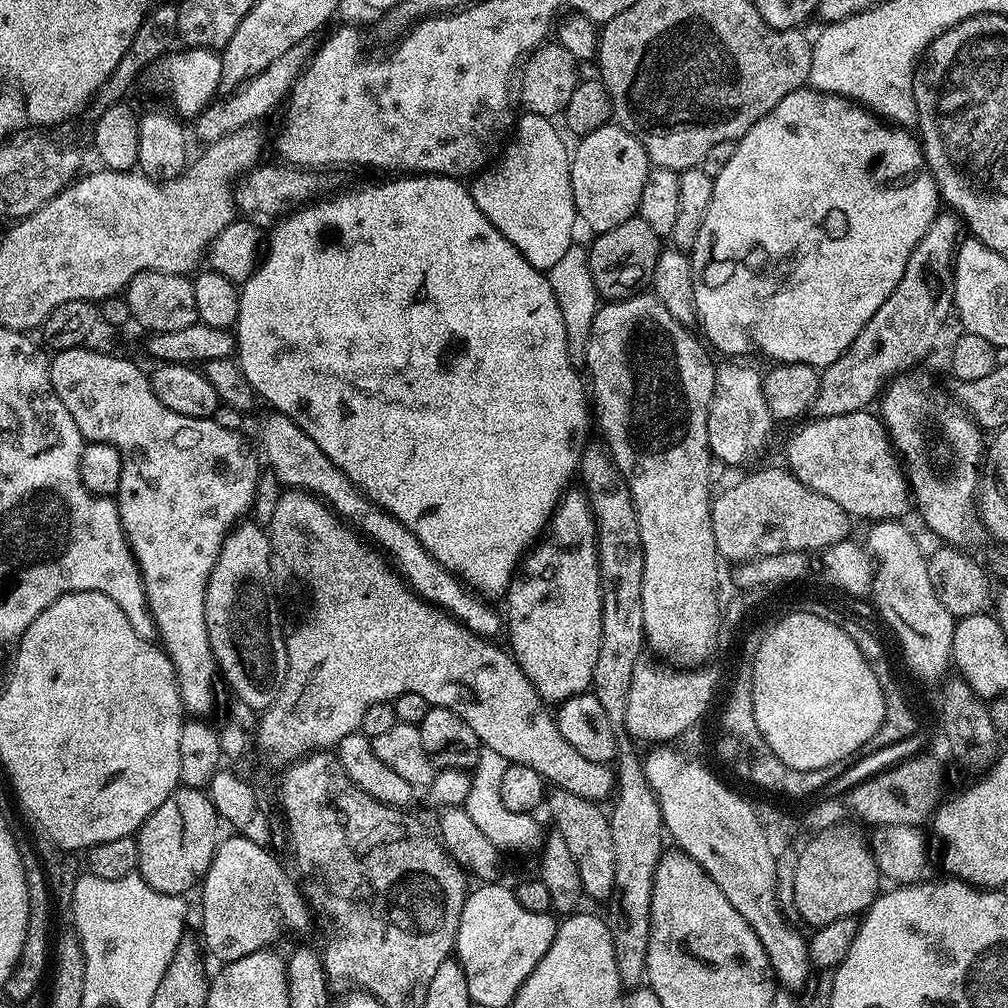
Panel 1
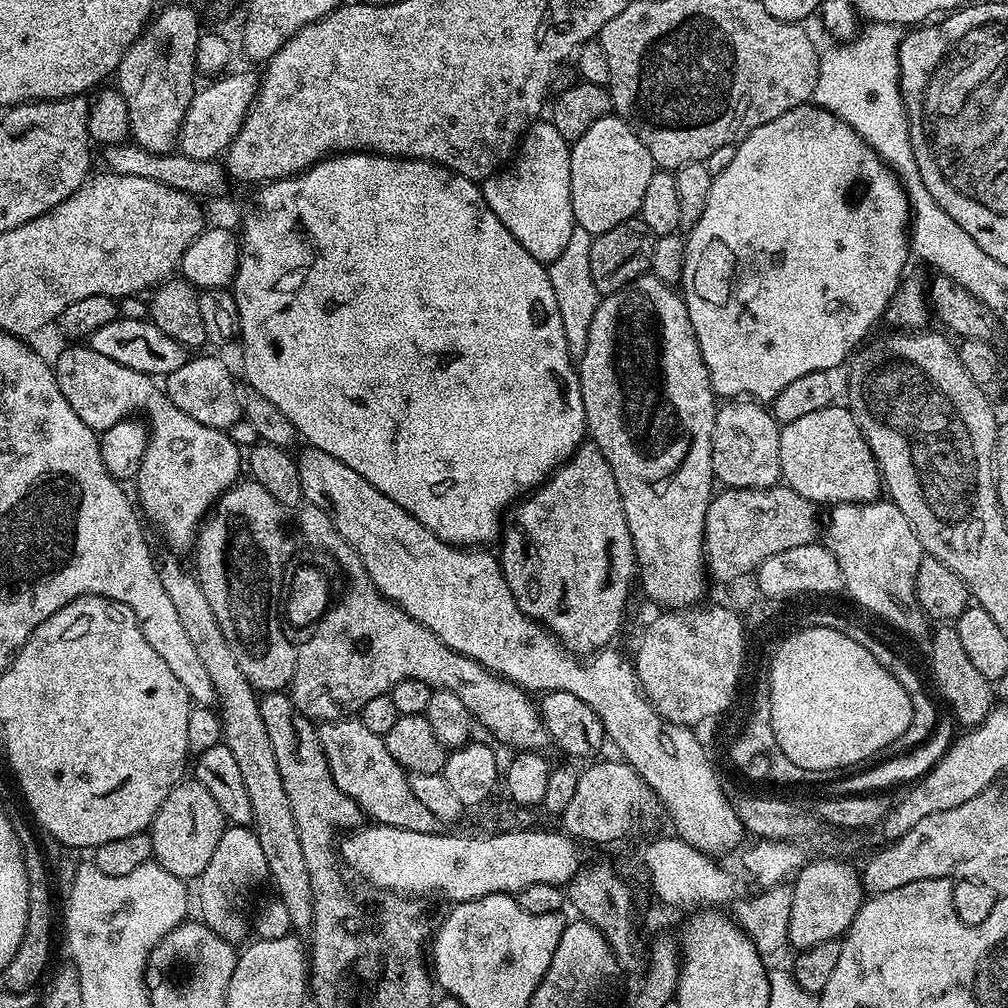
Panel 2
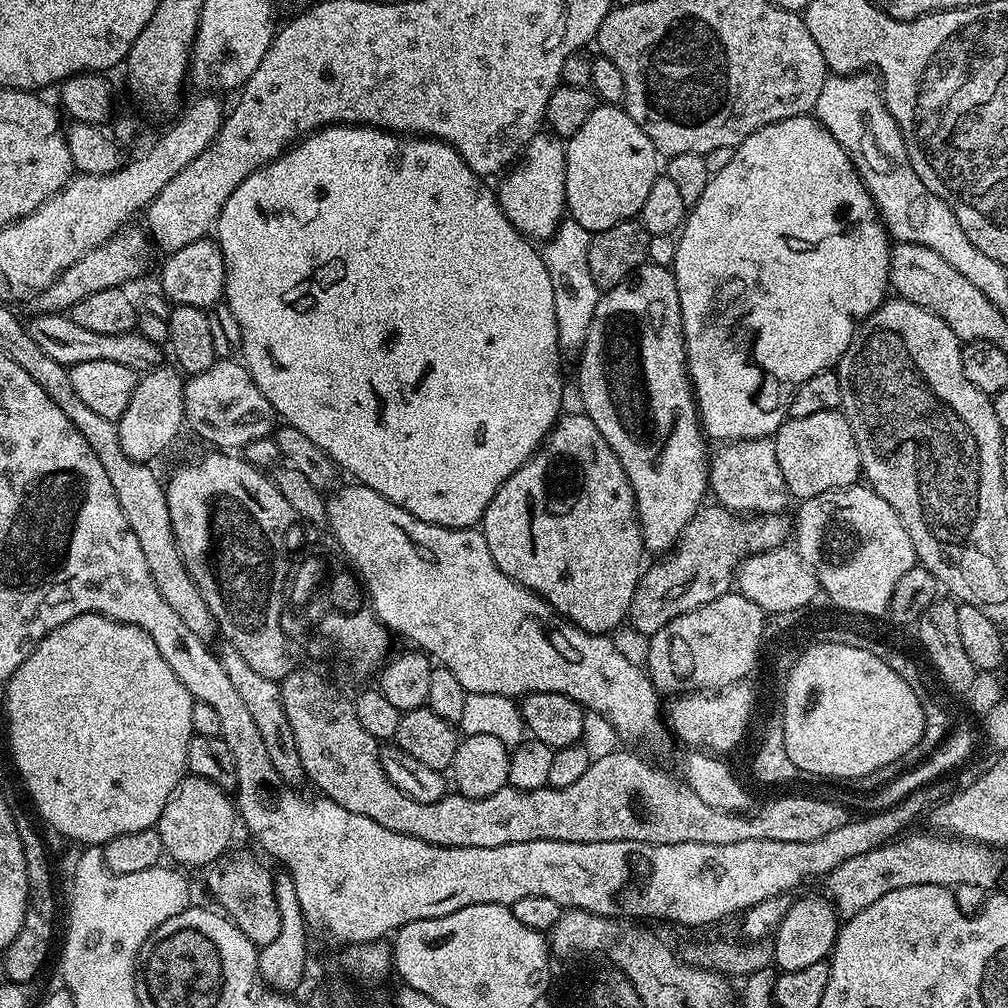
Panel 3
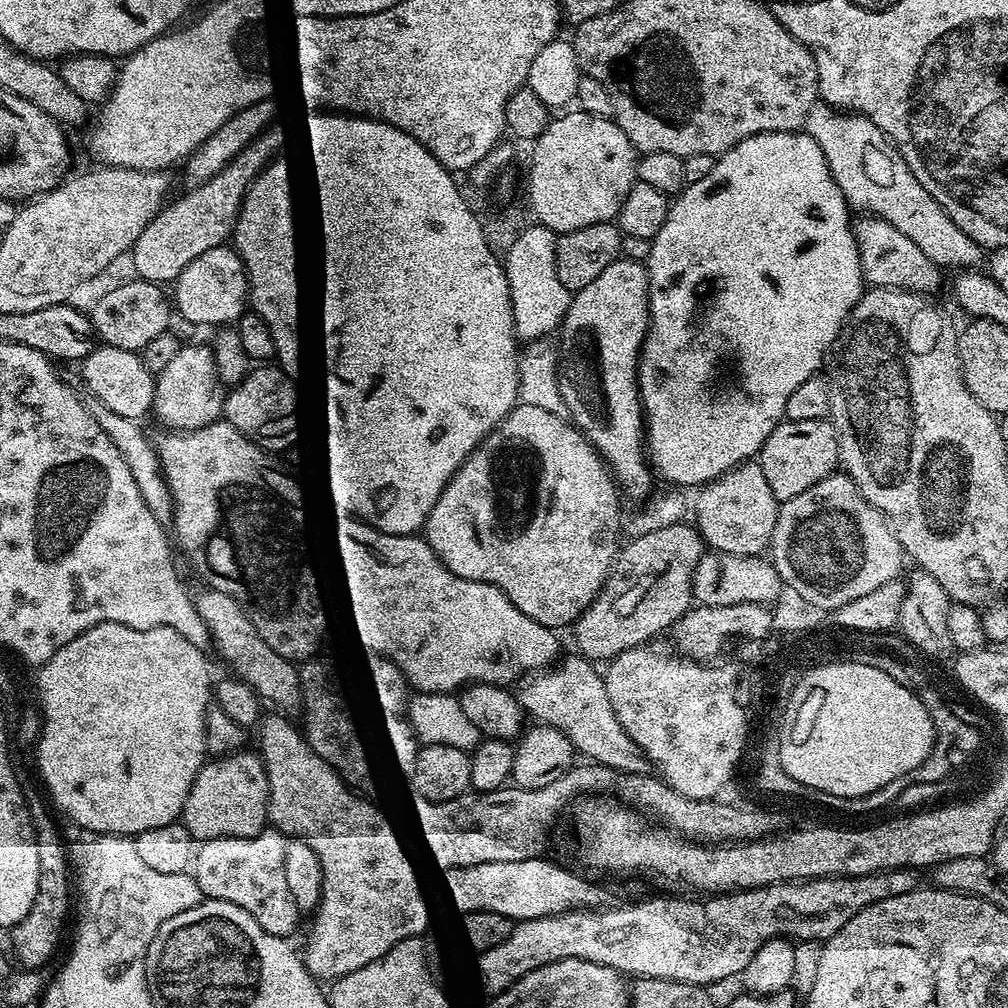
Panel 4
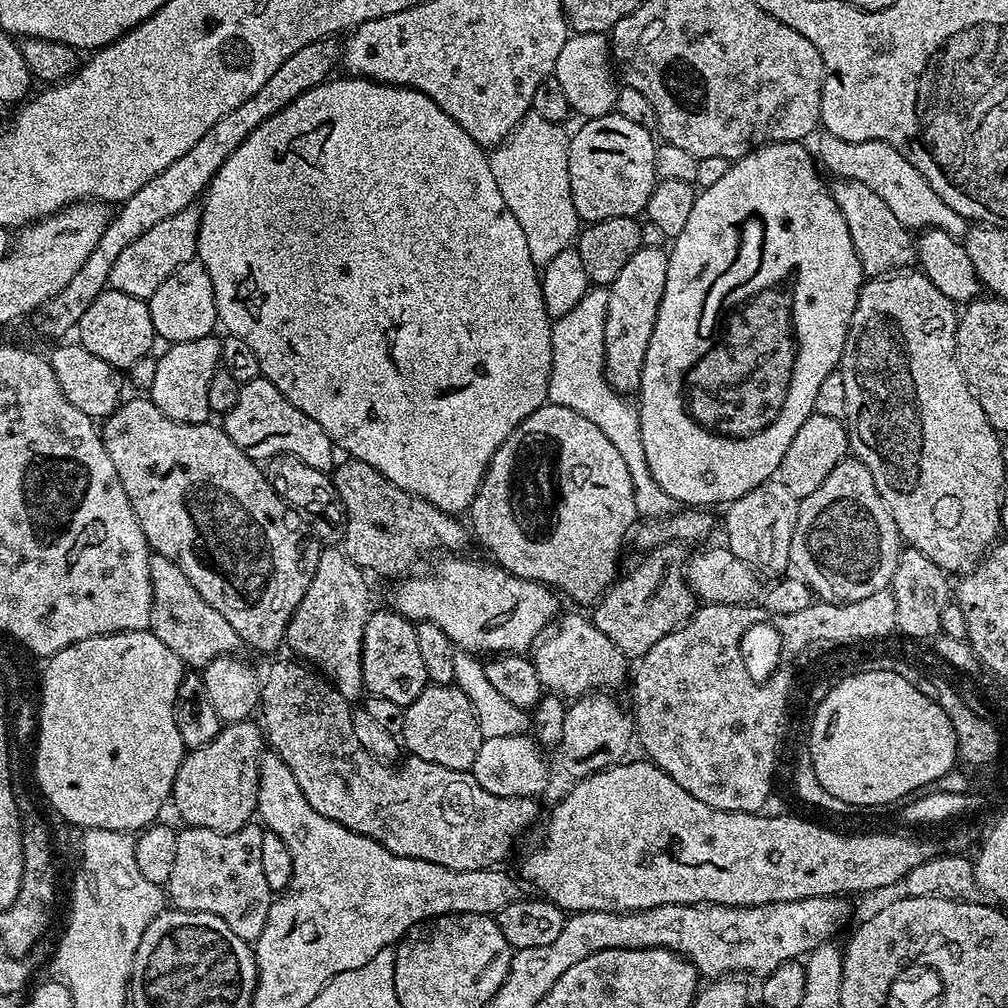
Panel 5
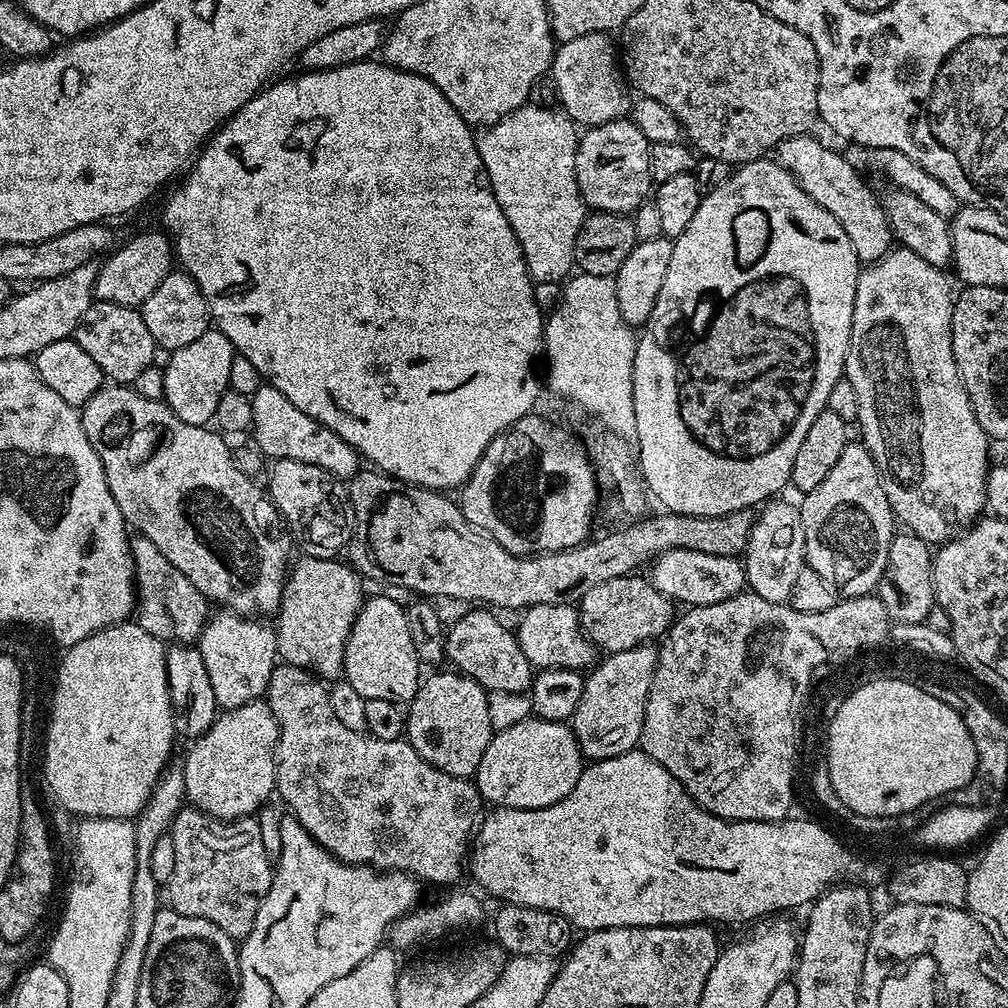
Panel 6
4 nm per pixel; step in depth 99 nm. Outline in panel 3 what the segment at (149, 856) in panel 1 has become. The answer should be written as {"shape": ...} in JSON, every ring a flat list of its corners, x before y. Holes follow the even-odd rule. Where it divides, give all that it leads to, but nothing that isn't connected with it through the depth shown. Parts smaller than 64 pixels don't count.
{"shape":[[188,774,170,794,154,827,162,838,165,853,173,856,177,865,185,864,180,865,185,869,203,869,215,864,229,851,228,843,236,832,236,824,238,828,238,813,233,797,225,789,214,786,214,782]]}

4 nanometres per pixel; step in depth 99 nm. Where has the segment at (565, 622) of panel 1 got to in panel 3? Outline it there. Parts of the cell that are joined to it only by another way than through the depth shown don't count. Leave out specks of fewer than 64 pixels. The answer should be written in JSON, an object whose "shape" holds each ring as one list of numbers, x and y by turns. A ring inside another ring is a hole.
{"shape":[[583,414,561,415,551,432,548,433,548,438,543,445,537,448,536,453,496,491,490,506,486,506,484,511,482,531,486,538,486,546,490,546,490,554,498,566,498,570,502,570,502,574,506,574,515,584,521,584,523,588,528,588,535,596,541,596,557,616,568,620,571,624,578,625,582,631,612,634,615,633,615,628,623,620,625,623,629,619,632,611,632,599,637,586,640,585,642,565,645,563,643,560,644,556,646,557,644,539,640,533,640,519,636,513,636,499,626,470,622,470,622,462,618,462,614,450,610,450,610,442,606,442,606,438,602,438,598,426,594,426,594,422,590,422,588,416]]}

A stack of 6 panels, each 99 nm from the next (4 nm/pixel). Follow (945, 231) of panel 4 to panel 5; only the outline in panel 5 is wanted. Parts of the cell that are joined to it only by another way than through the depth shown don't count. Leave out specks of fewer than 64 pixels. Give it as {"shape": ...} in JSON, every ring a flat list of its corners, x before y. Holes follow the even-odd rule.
{"shape":[[824,134,820,140,820,156,824,159,823,167,836,172,837,177,854,182,862,182,862,186,870,186,902,226,910,230,923,230,926,228,937,228,946,230,946,234,957,238,968,235,969,221,958,214,958,210,950,210,938,194,934,194,934,186,922,178,922,174,916,169,915,163,901,149,887,144,885,140,871,140,870,142,846,142,842,138]]}

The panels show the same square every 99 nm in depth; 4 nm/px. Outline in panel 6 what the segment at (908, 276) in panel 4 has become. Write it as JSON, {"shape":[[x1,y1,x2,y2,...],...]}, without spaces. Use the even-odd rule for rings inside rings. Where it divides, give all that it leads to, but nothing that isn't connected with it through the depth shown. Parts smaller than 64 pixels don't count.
{"shape":[[805,134,778,144,776,158,799,181,806,194,818,202,818,206,838,218,860,261,880,260,893,247,892,228,888,225,888,215,884,212,881,197,875,196,864,185,863,175,842,152,838,153,814,139,813,135]]}

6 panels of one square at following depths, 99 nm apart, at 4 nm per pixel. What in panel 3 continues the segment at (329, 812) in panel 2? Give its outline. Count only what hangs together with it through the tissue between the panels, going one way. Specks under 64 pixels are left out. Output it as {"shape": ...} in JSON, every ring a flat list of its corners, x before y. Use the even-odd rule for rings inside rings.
{"shape":[[221,641,220,648,216,653,223,664,223,669,229,675,230,682,233,683,234,690,238,692,239,698,249,708,249,713,254,719,254,724,258,728,258,734,265,743,266,752,270,757,271,765,280,779,289,786,298,786,305,779,304,767,298,757,297,744,294,742,293,732,290,730,289,720,286,718,284,707,281,702,280,685,277,681,264,678,256,670,247,665,234,646,228,641]]}

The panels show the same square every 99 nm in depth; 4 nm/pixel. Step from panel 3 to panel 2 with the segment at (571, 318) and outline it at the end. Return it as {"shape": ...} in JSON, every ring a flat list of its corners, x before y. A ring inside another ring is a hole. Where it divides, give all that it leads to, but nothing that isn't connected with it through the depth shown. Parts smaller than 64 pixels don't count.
{"shape":[[577,226,562,254,547,265,550,286,554,286,554,298,558,298,558,314,562,314,562,330,566,330,566,346,576,362,580,361,582,354,586,354,586,342,590,342,590,322,594,322,594,314,602,299,598,286,594,286,594,278,590,278,591,245,592,236]]}

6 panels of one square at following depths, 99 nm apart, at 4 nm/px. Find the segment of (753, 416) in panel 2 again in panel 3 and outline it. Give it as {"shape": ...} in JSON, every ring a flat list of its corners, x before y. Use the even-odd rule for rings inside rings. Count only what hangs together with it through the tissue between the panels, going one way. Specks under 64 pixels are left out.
{"shape":[[771,439,738,440,717,447,710,460,708,487,715,503,737,514,784,512,790,503,788,487,778,470,776,445]]}

